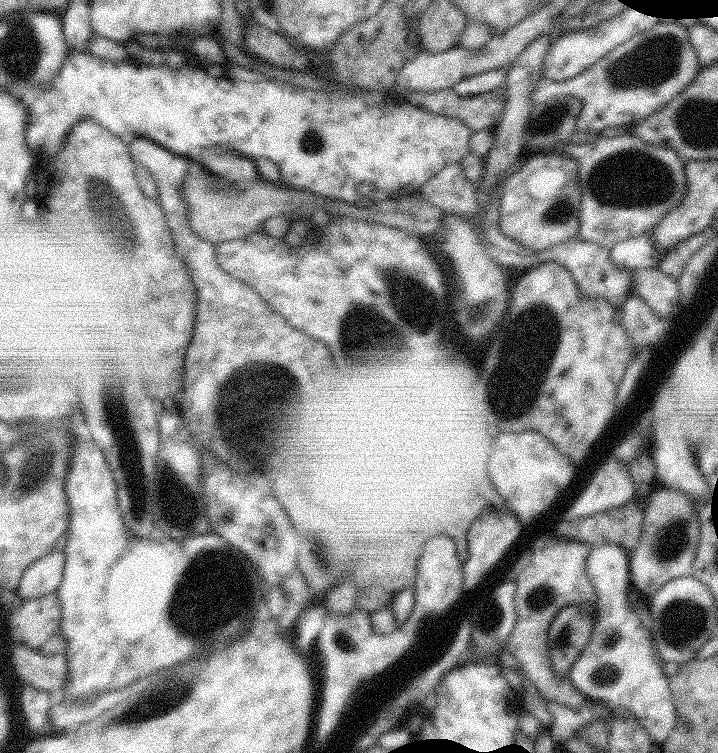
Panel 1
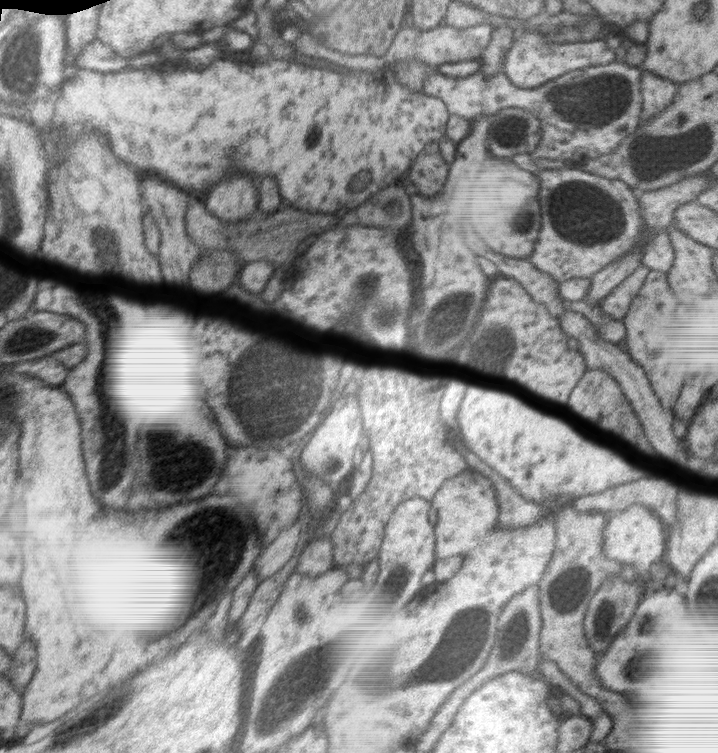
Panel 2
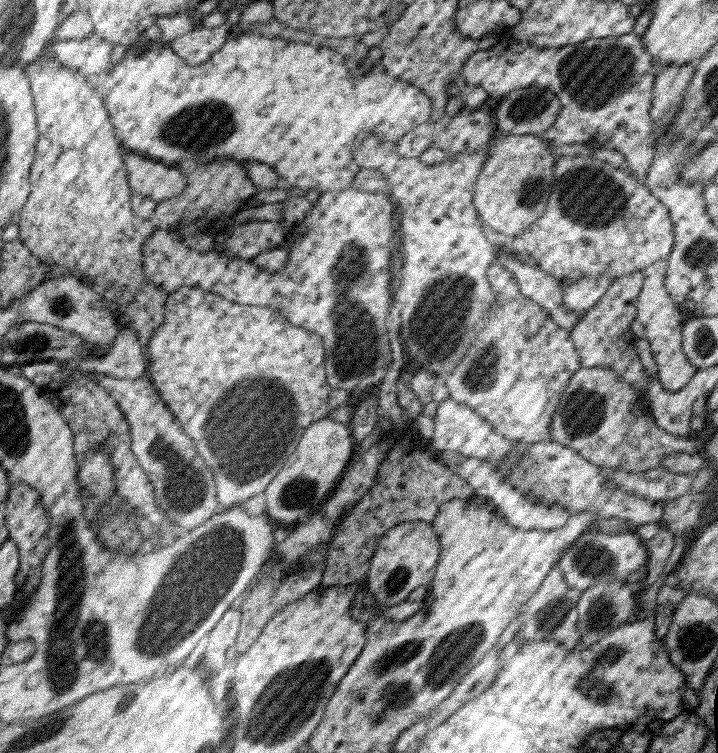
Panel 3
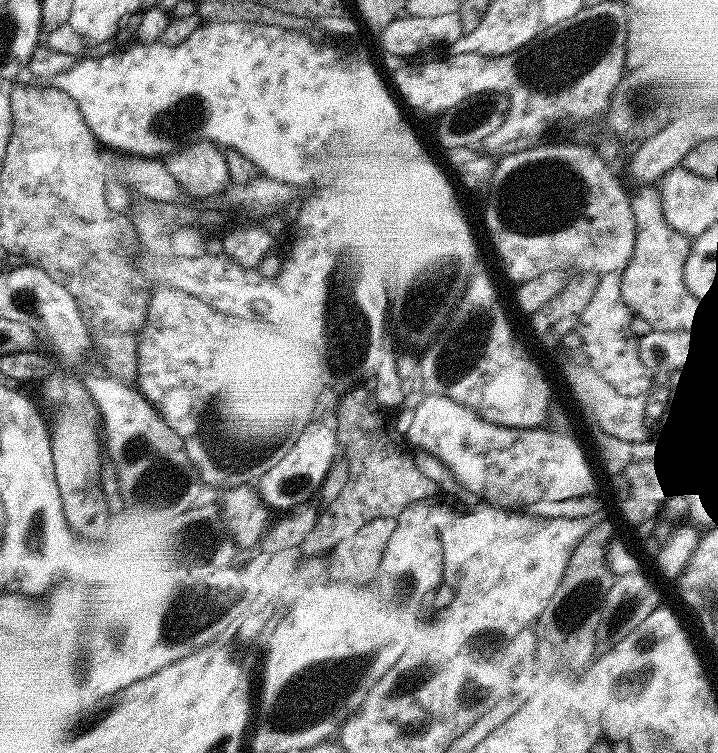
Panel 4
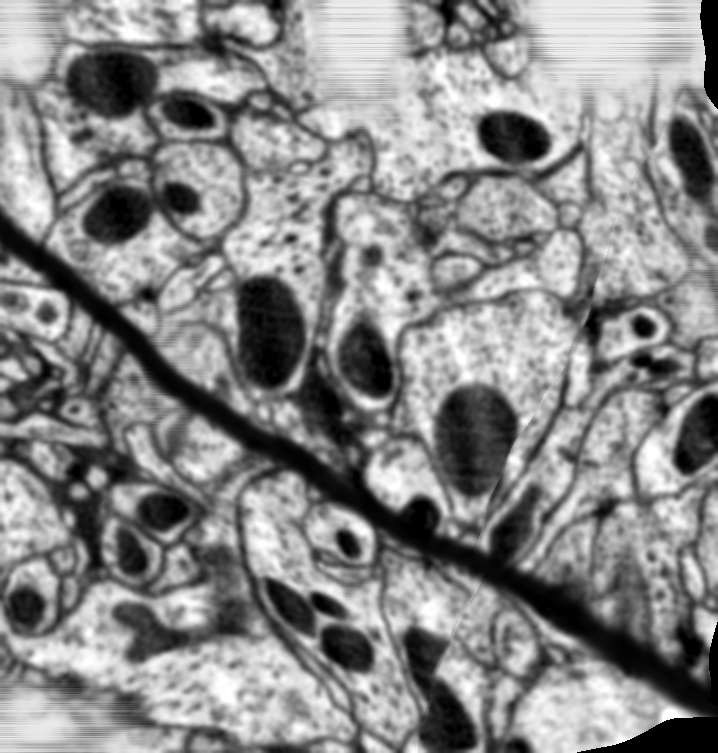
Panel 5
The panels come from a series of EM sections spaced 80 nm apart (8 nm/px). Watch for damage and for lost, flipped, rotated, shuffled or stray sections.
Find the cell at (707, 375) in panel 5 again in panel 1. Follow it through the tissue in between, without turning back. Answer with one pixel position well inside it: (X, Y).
(114, 402)

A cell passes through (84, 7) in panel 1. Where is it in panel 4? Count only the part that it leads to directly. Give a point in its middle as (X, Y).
(59, 0)

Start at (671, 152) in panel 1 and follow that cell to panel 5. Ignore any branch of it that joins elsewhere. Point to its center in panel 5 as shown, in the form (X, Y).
(112, 250)

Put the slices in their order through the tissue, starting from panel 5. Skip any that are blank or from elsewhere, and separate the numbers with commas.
5, 3, 4, 2, 1

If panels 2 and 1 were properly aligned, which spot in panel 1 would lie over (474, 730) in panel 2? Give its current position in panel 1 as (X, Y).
(450, 717)

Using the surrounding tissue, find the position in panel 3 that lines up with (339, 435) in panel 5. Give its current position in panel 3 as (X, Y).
(372, 408)

